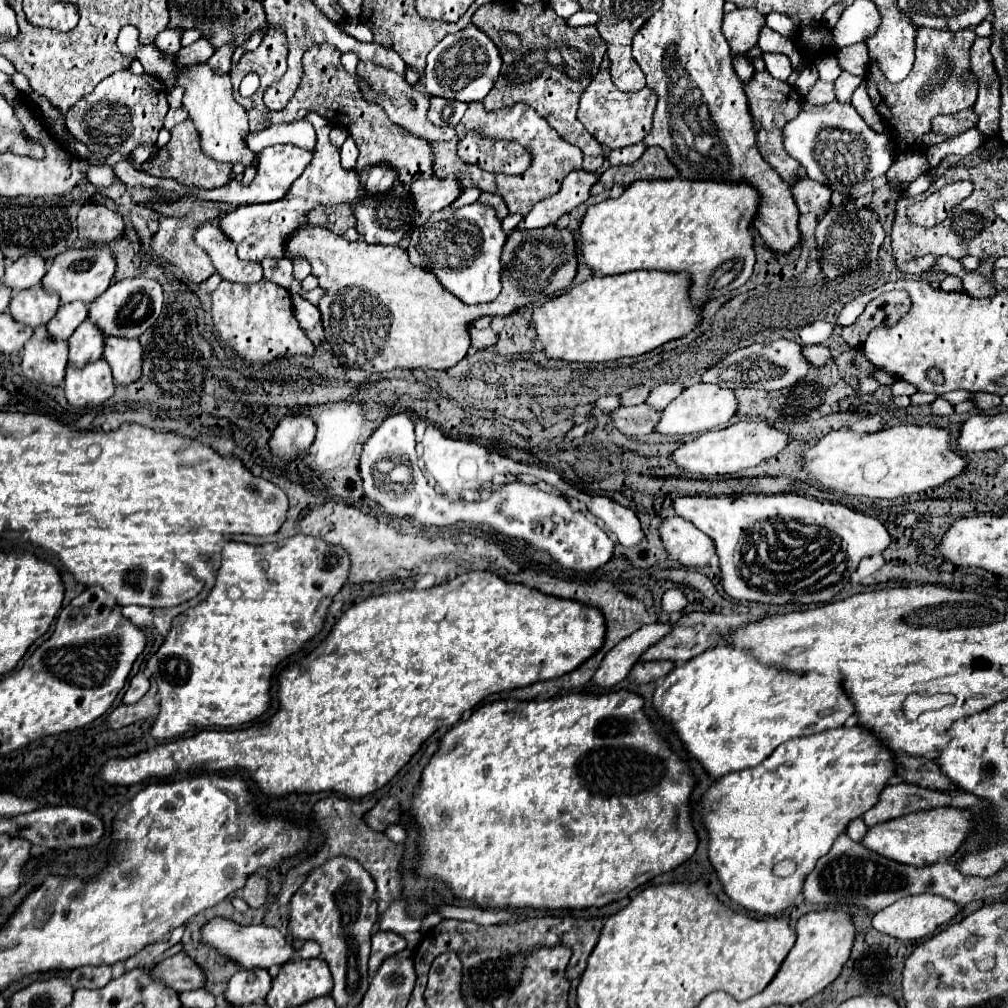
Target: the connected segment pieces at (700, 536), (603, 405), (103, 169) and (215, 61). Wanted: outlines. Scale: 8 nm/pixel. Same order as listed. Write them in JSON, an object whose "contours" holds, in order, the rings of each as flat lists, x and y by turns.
{"contours":[[[679,516,667,518,661,524,659,532,669,556,677,560,681,566,705,568,709,566,709,560,717,556,715,542,699,528,695,528,691,522]],[[601,396,595,406,597,406,599,410,603,410,603,412,611,412,611,410,615,410,615,408,621,406,621,404,619,404,619,398,617,398,617,396]],[[93,166,87,170,87,180,97,188,107,188,115,182,119,182,115,170,111,166]],[[223,46,221,50,217,50,211,58,209,58,209,66,211,70,215,70,217,74,229,74,229,68,231,68,231,56,233,56,233,48,229,46]]]}

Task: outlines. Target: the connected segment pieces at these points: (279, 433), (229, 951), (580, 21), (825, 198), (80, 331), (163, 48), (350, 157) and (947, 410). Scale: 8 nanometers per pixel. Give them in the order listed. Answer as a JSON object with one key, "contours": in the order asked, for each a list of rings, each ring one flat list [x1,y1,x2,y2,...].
{"contours":[[[285,416,269,440,269,450,283,464,289,464,297,460,301,452,309,450,313,440,315,440,315,424,309,418]],[[213,918,201,928,201,938,205,944,219,950,223,956,231,958,241,968,255,968,255,966,269,968,273,964,285,964,295,954,293,942,281,930,277,930,273,926,265,926,265,924,241,926,227,918]],[[577,12,571,18,565,20,569,26,583,26,583,24,595,24,597,22,597,14,593,12]],[[803,174,801,182,797,182,793,188,795,202,799,206,799,212,815,212,819,218,823,218,831,208,831,190,809,176]],[[85,320,69,338,69,366,83,368,85,364,95,362,103,354,103,334]],[[167,28,167,30,163,30,163,32,159,32,159,34,155,36,153,46,155,46,159,52,163,52,163,54,175,54,175,52,181,48,179,38,181,38,181,30,171,30,171,28]],[[349,136,349,138,345,140,345,144,341,146,341,166,345,166,347,170,351,170,351,168,355,166,357,154,359,154,359,150,357,150,357,146,355,146,353,138]],[[941,396,931,404,931,412,933,414,937,414,937,416,949,416,951,412,953,412,953,406,947,402,947,400,943,400]]]}

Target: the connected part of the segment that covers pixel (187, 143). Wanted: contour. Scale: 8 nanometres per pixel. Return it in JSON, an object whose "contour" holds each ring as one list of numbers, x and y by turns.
{"contour":[[185,120,171,130,171,140,167,142,167,146,163,146,159,150,157,162,153,162,153,166,149,166,149,170,145,170,145,172,153,174,153,176,161,176,161,178,175,178,183,184,211,190,211,188,221,188,229,182,231,164,219,164,219,162,213,162,211,158,205,158,205,154,201,154,199,134,197,134,193,122]]}

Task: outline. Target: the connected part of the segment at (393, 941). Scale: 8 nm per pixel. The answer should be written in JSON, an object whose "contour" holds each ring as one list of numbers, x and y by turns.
{"contour":[[375,932,371,936,371,958,369,958,369,974,375,974,383,960,401,952,405,948,405,940,393,932]]}

